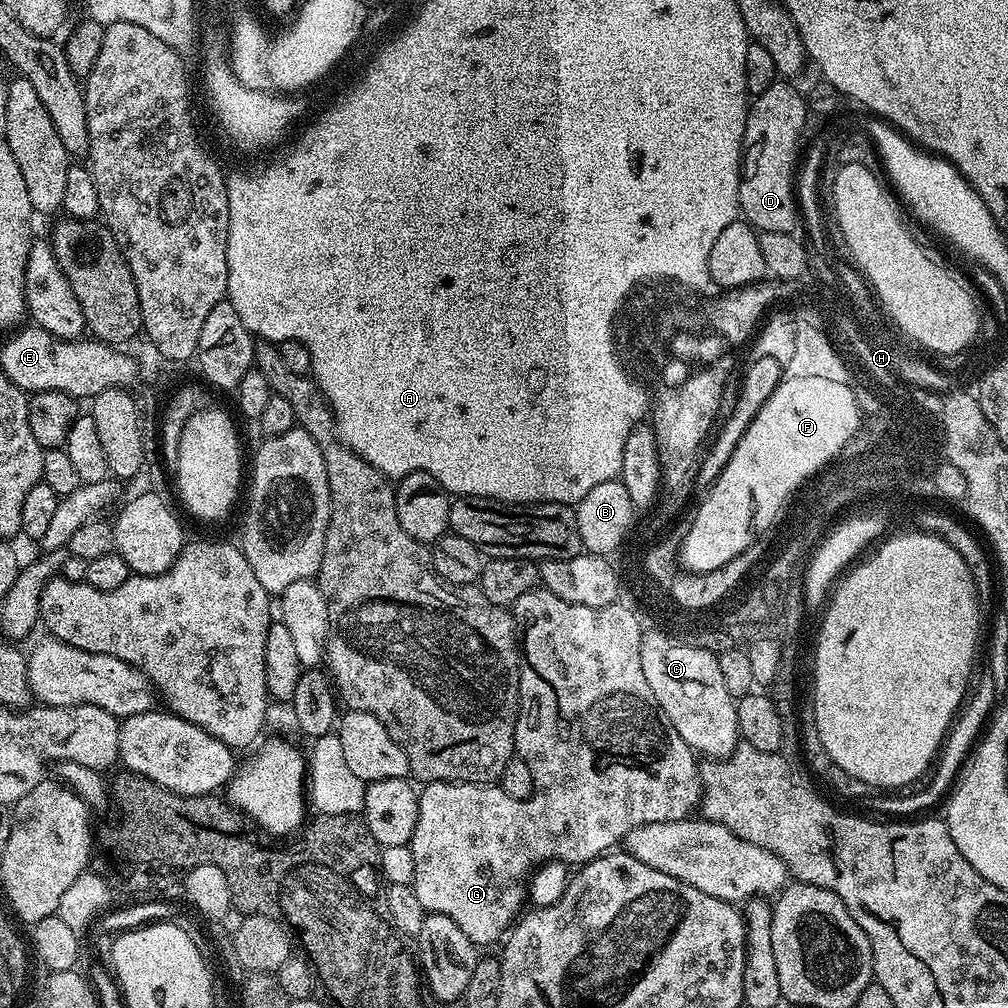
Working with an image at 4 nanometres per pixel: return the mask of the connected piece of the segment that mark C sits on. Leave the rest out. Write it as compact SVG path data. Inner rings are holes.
M650 638L643 645L642 674L646 674L658 700L666 708L671 725L695 753L706 754L709 759L724 759L733 752L740 742L736 700L722 679L720 657L715 651Z

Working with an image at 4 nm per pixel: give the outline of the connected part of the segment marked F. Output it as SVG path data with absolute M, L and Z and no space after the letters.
M797 374L791 376L780 381L753 420L749 422L744 436L721 469L720 475L699 501L700 509L697 510L696 517L691 517L689 532L685 535L683 547L678 555L679 563L681 565L684 563L689 573L718 570L736 555L746 551L752 536L756 536L756 532L760 532L760 528L764 528L768 520L777 516L777 511L781 508L780 500L788 496L788 488L793 488L796 480L808 476L808 472L812 472L812 468L816 468L816 464L820 464L824 456L832 456L832 452L836 452L836 448L840 448L840 444L848 440L848 432L856 428L856 404L852 404L852 395L844 392L844 388L836 379Z

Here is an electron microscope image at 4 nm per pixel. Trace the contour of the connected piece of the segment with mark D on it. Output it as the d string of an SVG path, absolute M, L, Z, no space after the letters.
M777 82L770 90L762 90L749 103L744 150L740 170L740 210L743 219L760 232L790 232L798 228L798 184L794 177L798 172L797 152L801 148L796 136L807 122L808 102L795 83Z

